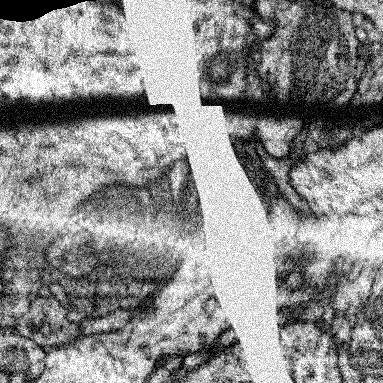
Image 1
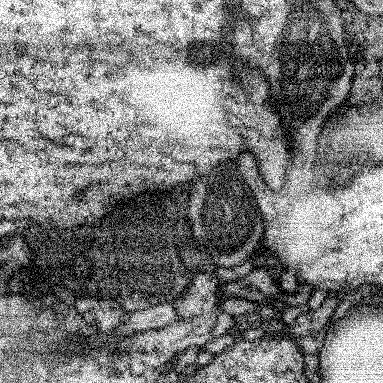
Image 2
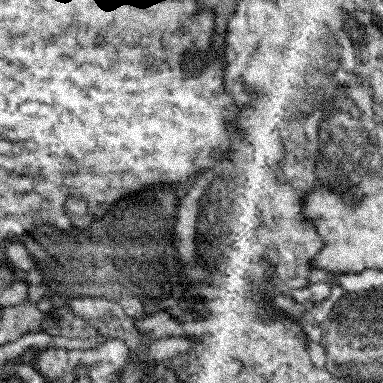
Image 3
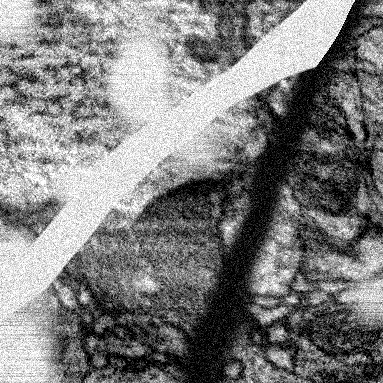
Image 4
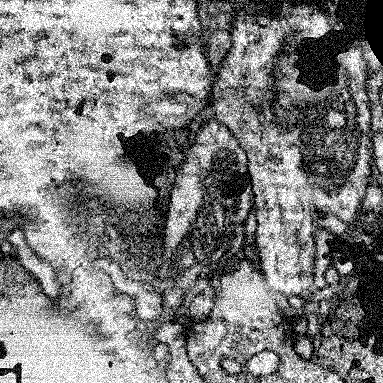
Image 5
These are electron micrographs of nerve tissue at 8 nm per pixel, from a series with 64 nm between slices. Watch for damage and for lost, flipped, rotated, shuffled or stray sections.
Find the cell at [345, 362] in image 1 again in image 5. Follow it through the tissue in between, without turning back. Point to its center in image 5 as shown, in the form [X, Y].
[304, 346]

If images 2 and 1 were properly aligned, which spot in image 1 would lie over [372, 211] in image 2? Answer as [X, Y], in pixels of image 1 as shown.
[371, 181]

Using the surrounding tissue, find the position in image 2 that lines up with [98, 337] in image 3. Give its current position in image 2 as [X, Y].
[102, 328]

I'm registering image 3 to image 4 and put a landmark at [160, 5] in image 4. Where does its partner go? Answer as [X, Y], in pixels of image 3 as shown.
[152, 23]

